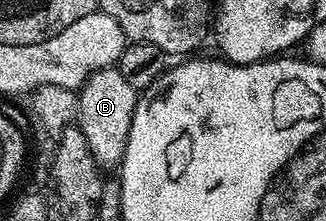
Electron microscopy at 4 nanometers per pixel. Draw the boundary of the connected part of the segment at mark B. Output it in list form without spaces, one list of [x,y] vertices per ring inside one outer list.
[[[119,66],[107,67],[94,72],[79,88],[78,126],[94,153],[94,161],[102,169],[119,168],[126,153],[126,141],[130,137],[130,125],[134,121],[138,93],[126,77],[122,77]]]

